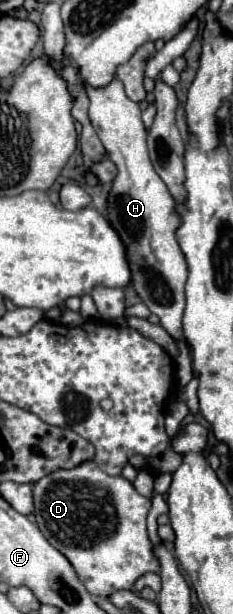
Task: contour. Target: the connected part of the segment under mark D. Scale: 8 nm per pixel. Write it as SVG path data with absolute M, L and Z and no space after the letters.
M96 462L44 476L34 484L34 506L36 526L68 558L90 594L106 598L116 590L132 590L140 576L160 572L146 534L150 498L140 496L126 478L102 472Z

